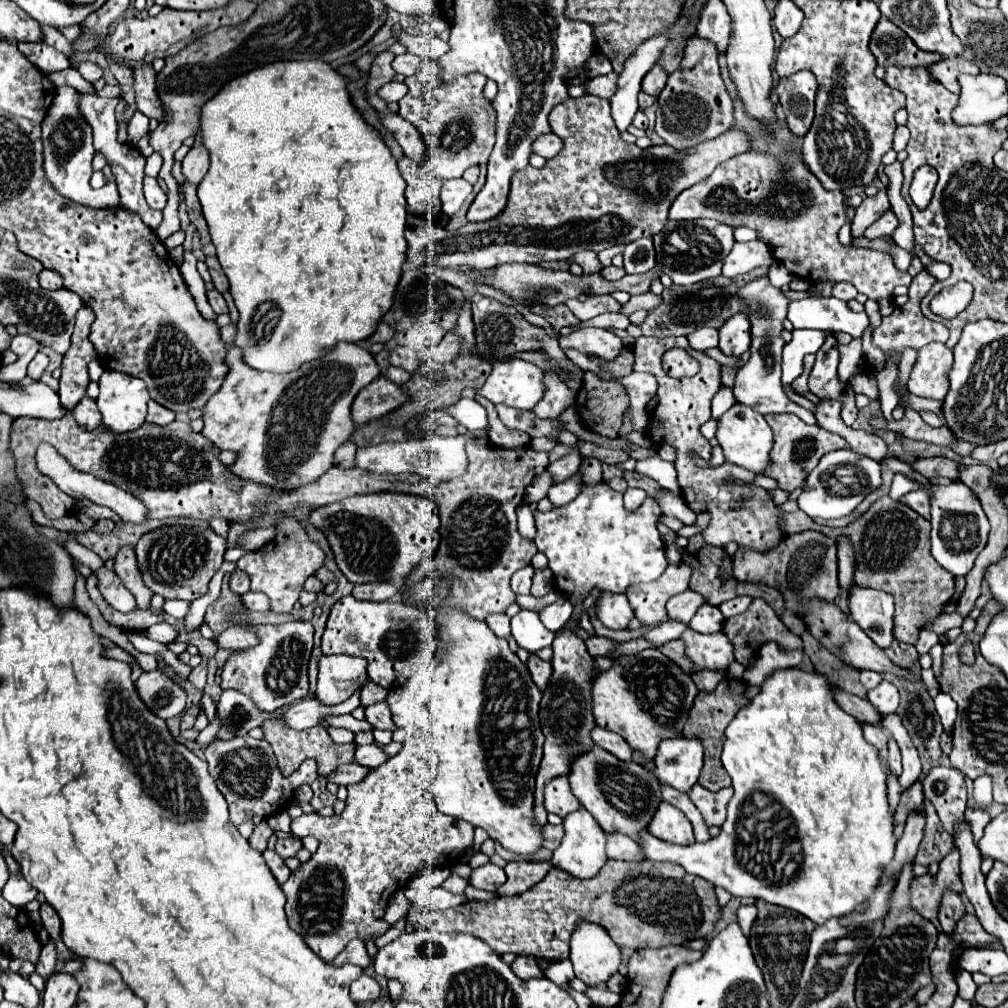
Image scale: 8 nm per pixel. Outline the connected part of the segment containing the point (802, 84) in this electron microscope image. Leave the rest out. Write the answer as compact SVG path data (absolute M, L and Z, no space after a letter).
M799 71L795 75L783 77L775 87L783 113L787 117L787 125L797 137L803 137L811 127L817 89L819 83L811 71Z

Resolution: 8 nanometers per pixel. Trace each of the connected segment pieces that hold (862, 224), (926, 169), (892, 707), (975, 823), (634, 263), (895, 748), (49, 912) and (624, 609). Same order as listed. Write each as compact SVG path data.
M887 187L879 189L879 193L875 197L865 197L863 203L855 211L855 219L853 219L853 227L851 227L853 235L861 235L887 209L891 209L891 203L889 203L889 197L887 197Z
M923 165L915 171L909 195L919 209L927 207L927 203L931 201L931 195L935 191L935 183L937 183L937 171L931 169L931 165Z
M881 681L875 689L867 693L867 699L881 711L881 713L895 713L899 707L899 691L893 683Z
M965 809L965 819L969 819L969 823L971 823L971 831L973 831L973 837L977 843L983 837L983 829L991 821L991 817L985 809Z
M649 237L629 243L623 251L627 273L647 273L655 267L655 249Z
M891 739L889 741L889 767L895 775L901 775L901 755L899 755L899 745Z
M47 903L41 905L41 921L43 921L43 927L47 929L49 937L53 941L59 941L61 939L61 919L59 919L57 911Z
M607 591L607 595L601 595L597 601L595 615L609 629L625 629L633 617L633 609L625 595Z

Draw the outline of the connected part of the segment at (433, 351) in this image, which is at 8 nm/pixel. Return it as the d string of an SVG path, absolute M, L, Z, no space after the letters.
M445 333L443 341L437 345L437 347L425 347L421 349L417 355L419 355L419 361L425 363L425 361L437 361L437 363L447 363L451 361L457 353L459 353L459 345L461 345L461 339L453 333Z

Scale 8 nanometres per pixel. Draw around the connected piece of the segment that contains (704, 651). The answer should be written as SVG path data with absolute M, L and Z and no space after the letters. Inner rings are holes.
M687 627L687 631L681 635L681 639L685 641L685 655L693 663L693 671L689 675L693 675L701 669L727 671L729 665L735 661L733 647L723 631L703 635L703 633L697 633L691 627Z

